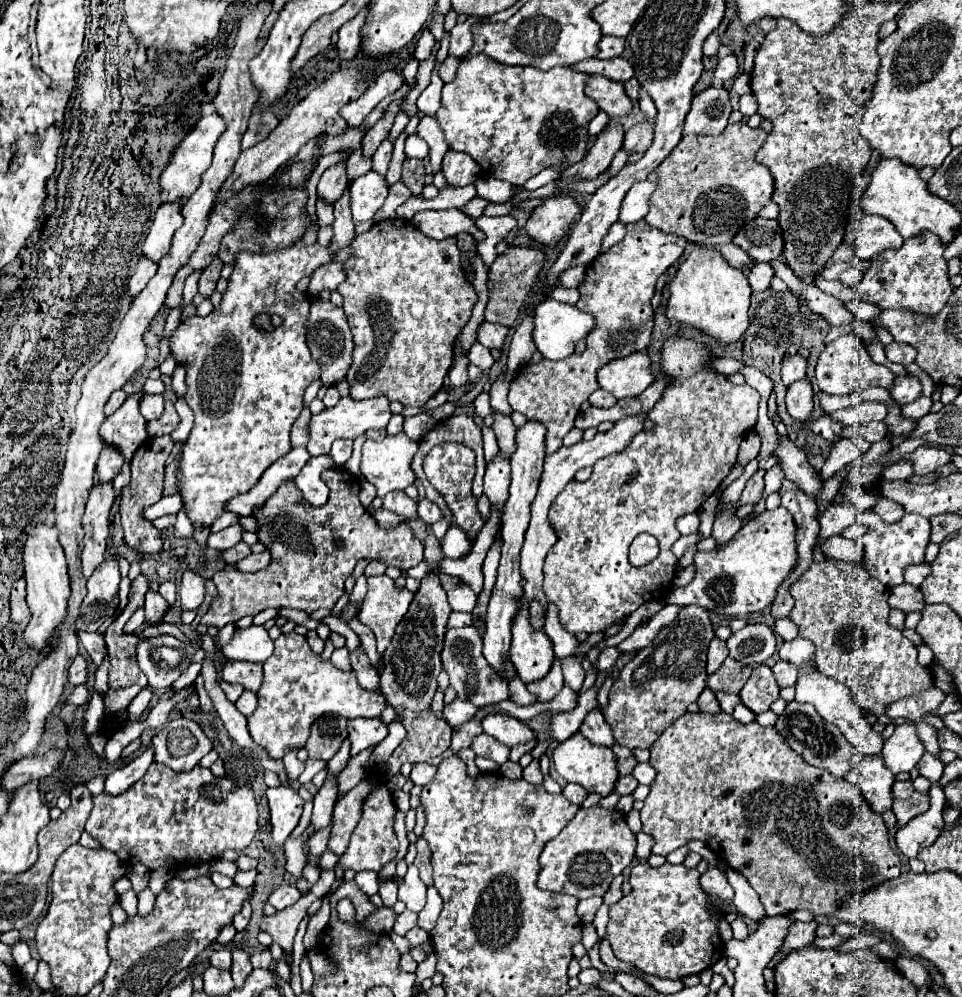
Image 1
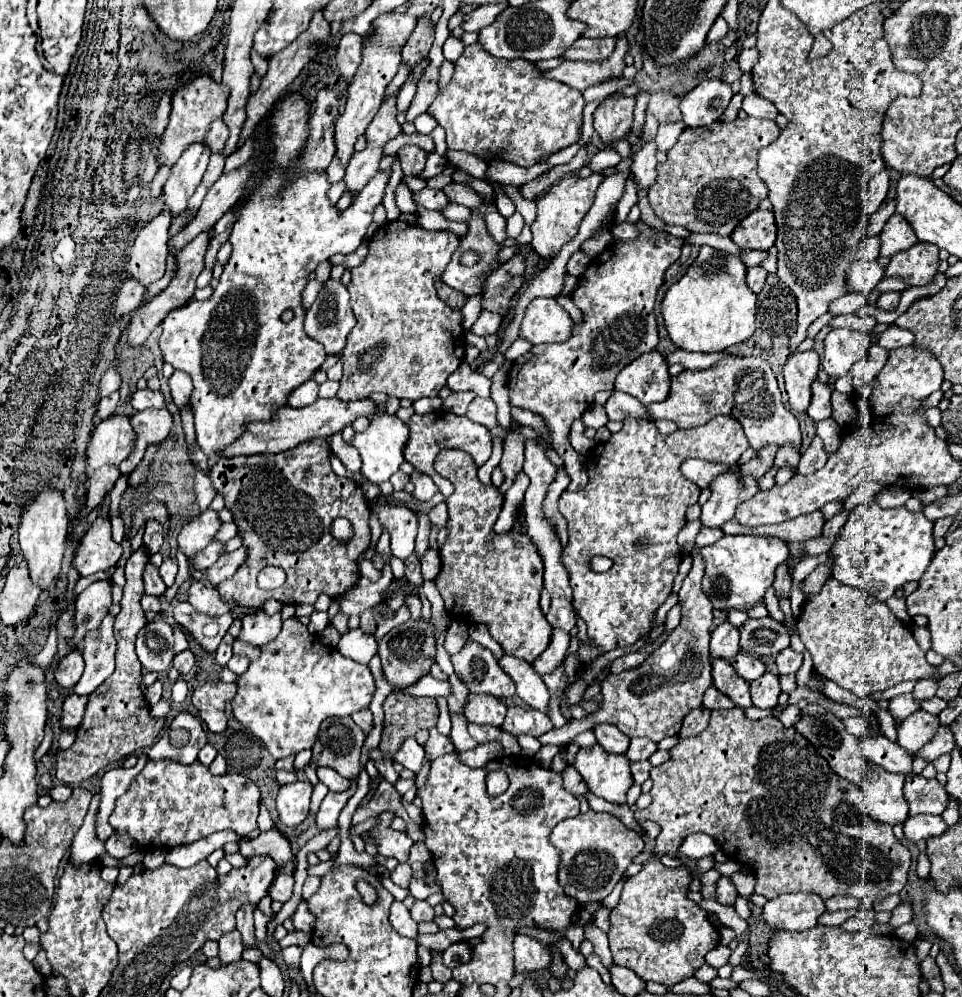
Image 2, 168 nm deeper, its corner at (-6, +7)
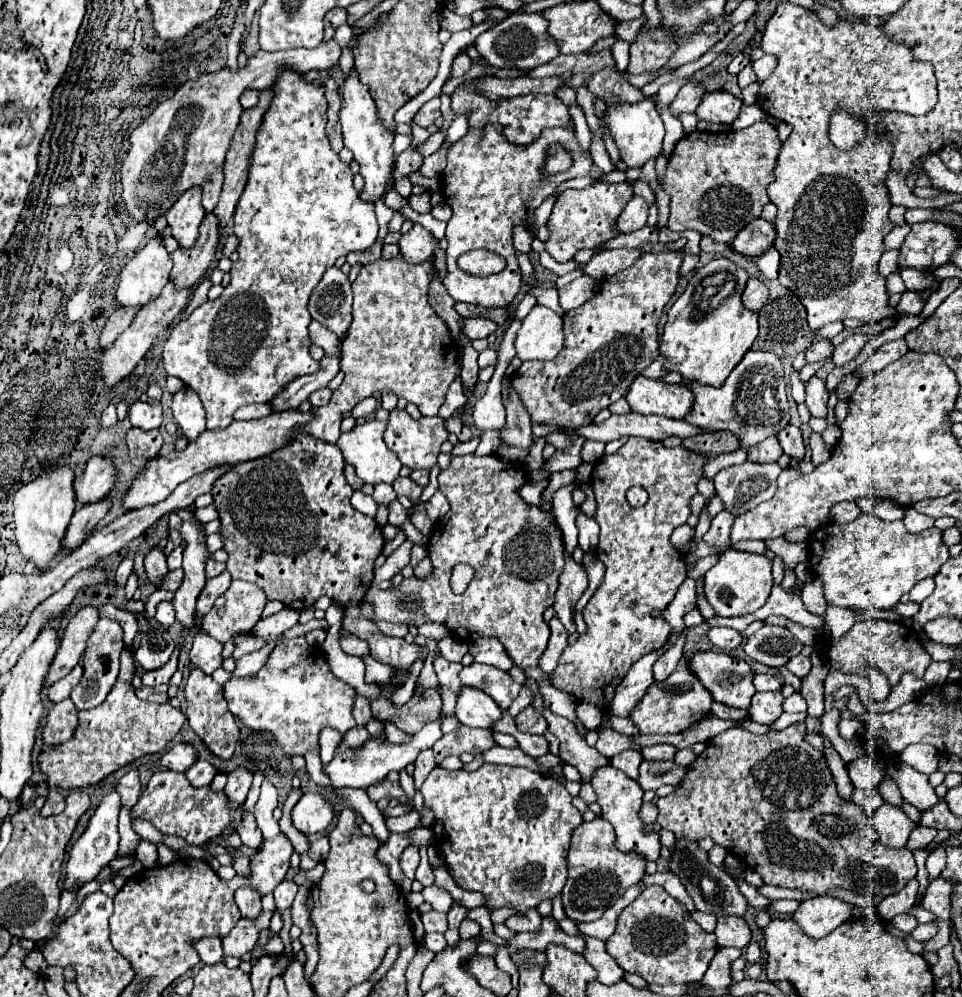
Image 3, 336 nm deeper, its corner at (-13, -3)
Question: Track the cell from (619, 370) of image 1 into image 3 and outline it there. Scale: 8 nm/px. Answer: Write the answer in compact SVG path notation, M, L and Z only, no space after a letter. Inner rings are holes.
M637 376L625 396L631 410L643 416L657 414L673 420L683 420L693 406L693 392L679 384L663 384Z

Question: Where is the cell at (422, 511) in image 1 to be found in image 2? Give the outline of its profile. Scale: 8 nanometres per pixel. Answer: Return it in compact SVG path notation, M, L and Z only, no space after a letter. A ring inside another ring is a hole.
M414 472L410 478L416 484L416 490L414 490L414 498L416 500L430 500L438 492L438 488L434 486L434 482L426 474Z

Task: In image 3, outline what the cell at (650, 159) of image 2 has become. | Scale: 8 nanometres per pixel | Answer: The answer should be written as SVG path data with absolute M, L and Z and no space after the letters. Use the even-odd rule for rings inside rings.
M643 98L641 102L635 102L635 104L629 104L629 102L607 104L607 108L603 112L603 122L607 124L611 136L621 152L621 160L629 168L643 166L651 156L661 154L665 128L663 128L663 122L661 122L657 110L655 110L655 104L649 98Z

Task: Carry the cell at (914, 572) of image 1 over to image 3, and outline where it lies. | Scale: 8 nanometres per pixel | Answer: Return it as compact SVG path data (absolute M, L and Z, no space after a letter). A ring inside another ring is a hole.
M913 601L907 603L898 602L894 608L901 616L914 617L920 610L920 604Z

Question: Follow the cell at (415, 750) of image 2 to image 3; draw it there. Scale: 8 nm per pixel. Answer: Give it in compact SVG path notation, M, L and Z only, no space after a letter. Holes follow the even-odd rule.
M441 718L437 722L427 722L417 734L413 734L409 738L409 742L403 744L393 744L387 738L379 740L379 738L369 738L369 742L365 742L365 746L357 748L357 750L345 750L341 754L335 754L333 760L329 764L323 764L323 772L329 776L331 786L333 788L367 788L379 780L383 780L391 770L399 772L403 770L409 762L413 762L417 758L419 752L423 752L425 748L431 748L439 738L441 738Z

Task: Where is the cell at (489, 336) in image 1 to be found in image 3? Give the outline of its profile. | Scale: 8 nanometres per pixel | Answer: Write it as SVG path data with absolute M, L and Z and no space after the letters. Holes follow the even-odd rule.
M465 318L465 322L463 322L463 332L469 340L487 338L495 330L497 330L497 324L489 322L487 318Z

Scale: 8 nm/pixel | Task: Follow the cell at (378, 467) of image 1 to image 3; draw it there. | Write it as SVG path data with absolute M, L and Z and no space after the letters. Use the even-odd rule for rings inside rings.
M371 418L371 420L365 420L363 424L355 424L349 432L341 432L341 436L337 440L337 446L343 454L345 464L351 464L355 468L355 474L363 482L373 484L373 486L379 482L391 484L399 476L399 470L401 470L401 462L383 442L383 430L385 430L385 422Z

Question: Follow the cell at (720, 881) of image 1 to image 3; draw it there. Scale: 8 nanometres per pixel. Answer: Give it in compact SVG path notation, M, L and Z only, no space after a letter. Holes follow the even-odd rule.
M721 916L721 918L717 918L715 936L717 936L719 946L745 948L751 942L749 924L739 916Z

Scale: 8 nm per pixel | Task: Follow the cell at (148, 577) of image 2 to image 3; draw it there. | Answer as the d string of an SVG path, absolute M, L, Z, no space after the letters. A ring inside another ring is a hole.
M155 546L147 552L145 556L145 572L147 572L147 578L157 584L161 582L161 578L167 574L167 562L165 562L165 552L163 548Z

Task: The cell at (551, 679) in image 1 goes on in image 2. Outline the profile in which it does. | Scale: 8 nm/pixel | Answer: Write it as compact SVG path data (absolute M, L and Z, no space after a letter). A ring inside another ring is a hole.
M554 630L552 634L552 642L546 648L546 652L542 652L542 656L532 664L534 670L544 676L544 674L552 674L564 660L566 650L570 646L570 634L562 632L562 630Z

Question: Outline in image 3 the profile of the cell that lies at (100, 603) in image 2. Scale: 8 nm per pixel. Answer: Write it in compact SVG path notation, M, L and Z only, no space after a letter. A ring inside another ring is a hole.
M85 606L81 608L67 624L59 650L49 666L49 674L45 676L45 686L55 684L61 676L69 674L75 664L79 664L83 652L85 652L85 642L89 638L89 634L93 632L93 626L97 624L99 614L97 608L93 606Z

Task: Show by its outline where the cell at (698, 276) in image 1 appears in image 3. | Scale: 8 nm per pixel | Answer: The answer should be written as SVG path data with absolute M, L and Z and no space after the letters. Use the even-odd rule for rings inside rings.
M725 258L711 260L695 272L685 292L669 308L667 324L659 342L659 354L665 358L663 368L667 372L679 372L685 380L713 388L723 386L729 372L753 346L759 332L759 316L749 312L741 302L747 278L749 276L743 268Z

